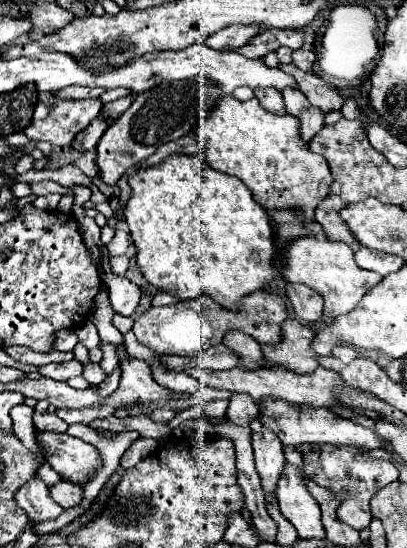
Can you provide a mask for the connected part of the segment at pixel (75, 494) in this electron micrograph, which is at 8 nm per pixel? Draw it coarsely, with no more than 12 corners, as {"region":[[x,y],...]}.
{"region":[[58,482],[50,496],[62,508],[82,504],[82,486]]}

